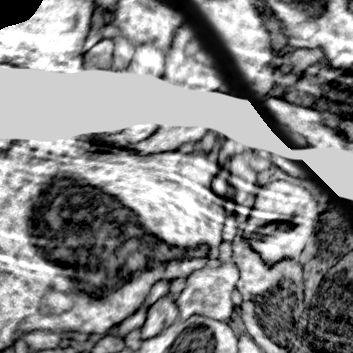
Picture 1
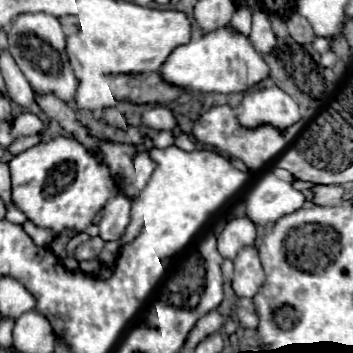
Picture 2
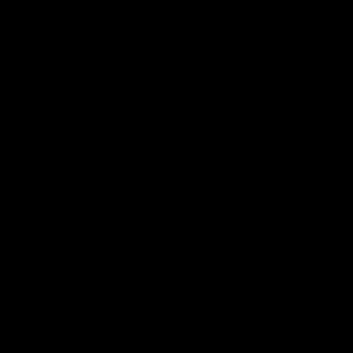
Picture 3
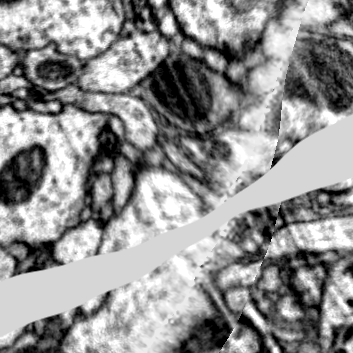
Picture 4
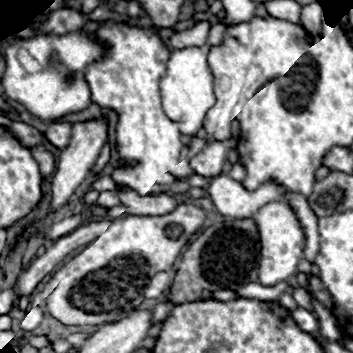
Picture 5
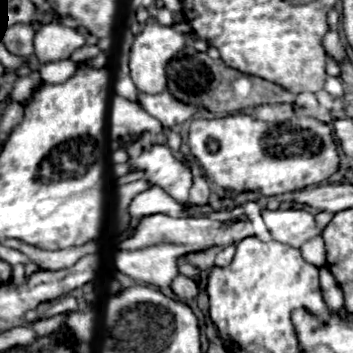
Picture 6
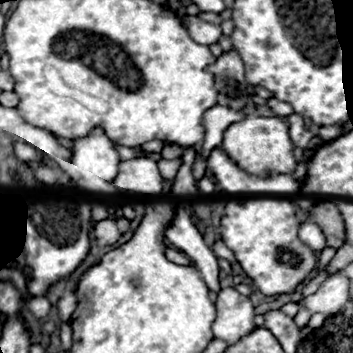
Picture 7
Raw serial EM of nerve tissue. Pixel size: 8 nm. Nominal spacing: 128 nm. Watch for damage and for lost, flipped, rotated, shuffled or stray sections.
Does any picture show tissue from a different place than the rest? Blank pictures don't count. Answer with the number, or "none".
none

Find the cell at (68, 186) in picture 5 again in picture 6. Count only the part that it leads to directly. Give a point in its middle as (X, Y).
(153, 268)

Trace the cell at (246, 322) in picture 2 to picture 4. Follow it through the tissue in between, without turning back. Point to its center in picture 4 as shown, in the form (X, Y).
(309, 352)

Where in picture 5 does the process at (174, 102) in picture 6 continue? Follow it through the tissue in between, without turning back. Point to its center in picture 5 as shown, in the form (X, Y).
(232, 199)

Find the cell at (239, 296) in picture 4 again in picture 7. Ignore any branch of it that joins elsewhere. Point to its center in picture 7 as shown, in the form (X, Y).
(107, 233)

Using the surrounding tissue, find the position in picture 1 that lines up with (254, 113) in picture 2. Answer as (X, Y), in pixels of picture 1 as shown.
(279, 207)

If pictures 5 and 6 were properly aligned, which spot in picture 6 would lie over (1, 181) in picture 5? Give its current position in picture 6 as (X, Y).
(268, 296)

